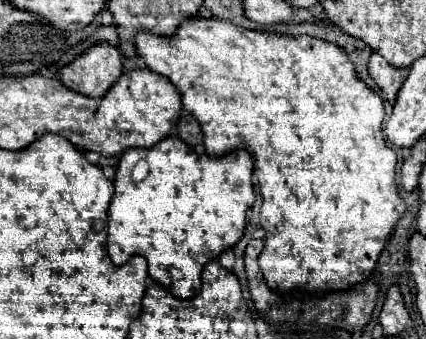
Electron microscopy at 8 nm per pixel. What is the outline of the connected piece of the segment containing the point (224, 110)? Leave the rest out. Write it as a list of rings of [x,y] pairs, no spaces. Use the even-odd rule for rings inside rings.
[[[194,17],[194,21],[186,21],[186,25],[178,29],[178,37],[174,37],[174,41],[158,41],[158,37],[138,37],[138,47],[142,49],[142,59],[146,61],[148,69],[168,77],[178,87],[184,109],[198,119],[204,131],[206,155],[224,157],[228,155],[228,151],[246,149],[254,157],[254,173],[260,179],[260,193],[264,199],[260,209],[260,225],[266,231],[264,249],[258,257],[258,265],[266,285],[272,291],[284,295],[290,291],[304,291],[304,293],[346,291],[356,283],[366,283],[372,277],[378,257],[384,251],[396,223],[402,219],[406,211],[406,203],[402,201],[396,189],[396,179],[394,179],[398,161],[396,153],[386,145],[382,135],[384,103],[372,89],[364,85],[364,81],[358,79],[348,55],[338,45],[308,35],[286,37],[276,33],[249,30],[222,19],[204,19],[204,17]]]

